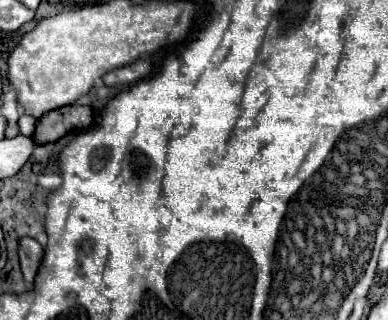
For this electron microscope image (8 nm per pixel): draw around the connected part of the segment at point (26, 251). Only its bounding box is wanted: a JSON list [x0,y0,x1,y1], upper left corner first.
[19,238,43,284]

